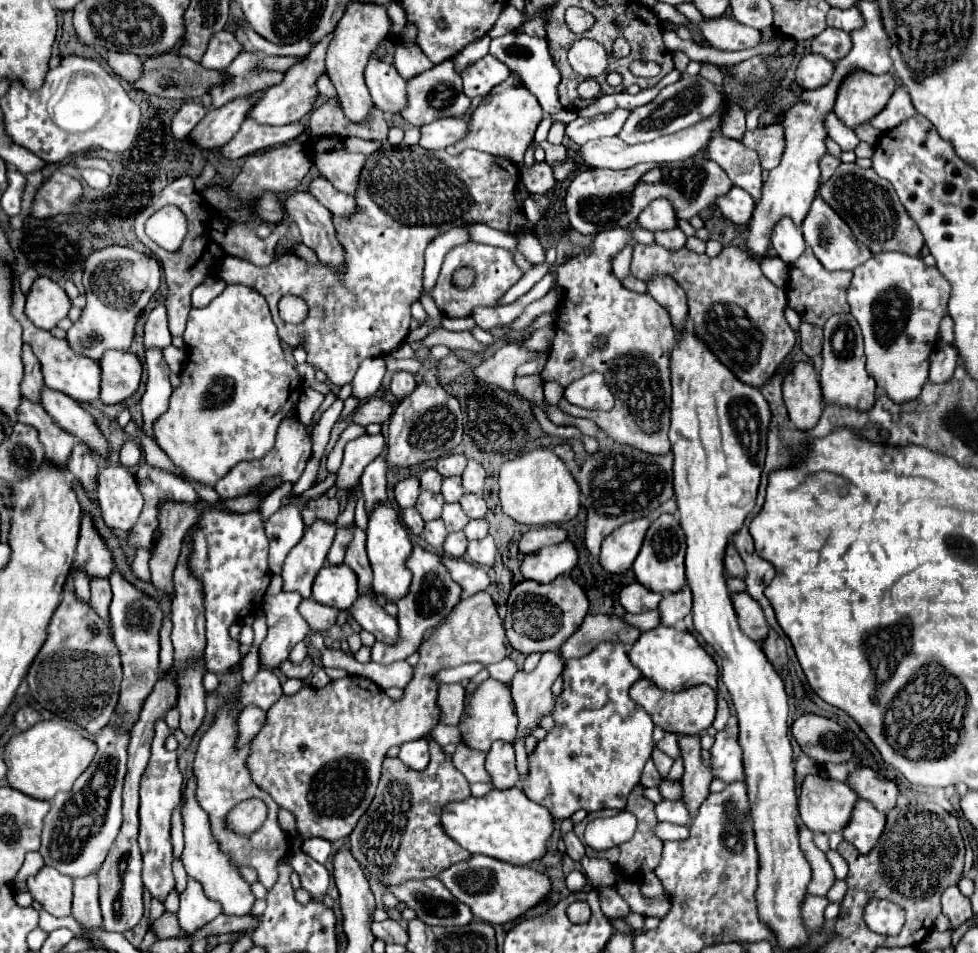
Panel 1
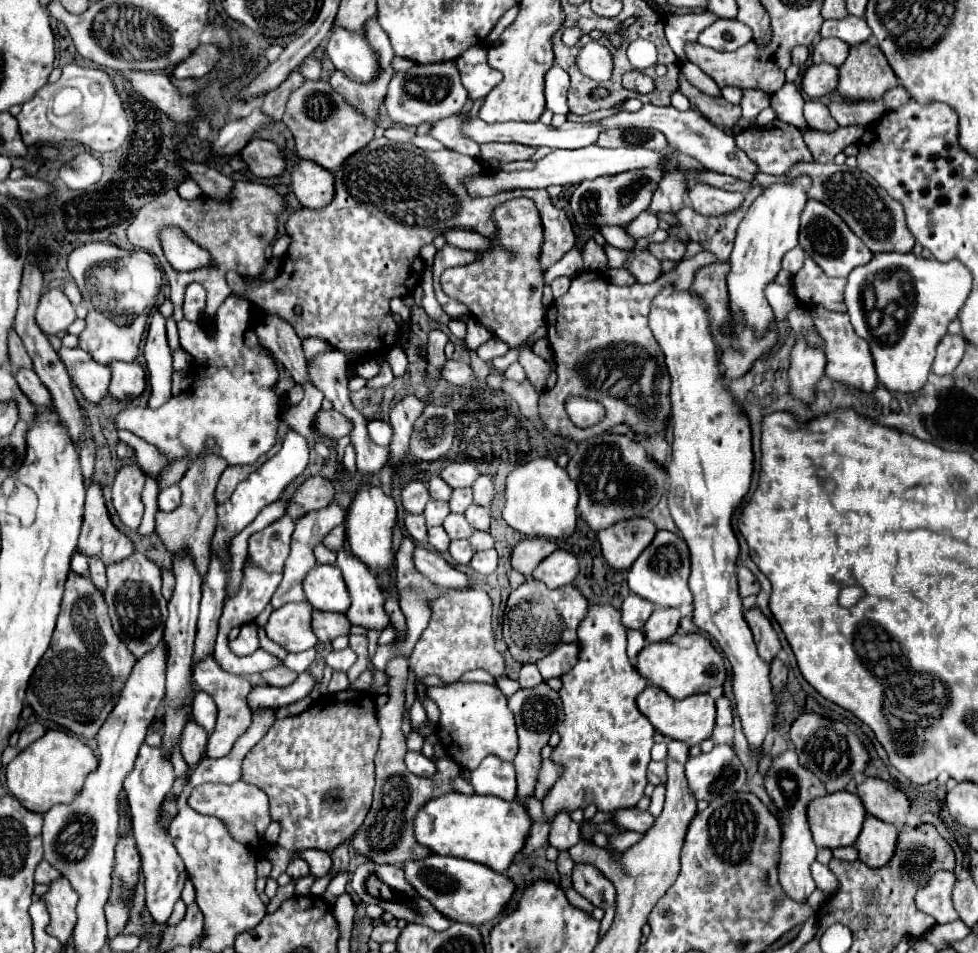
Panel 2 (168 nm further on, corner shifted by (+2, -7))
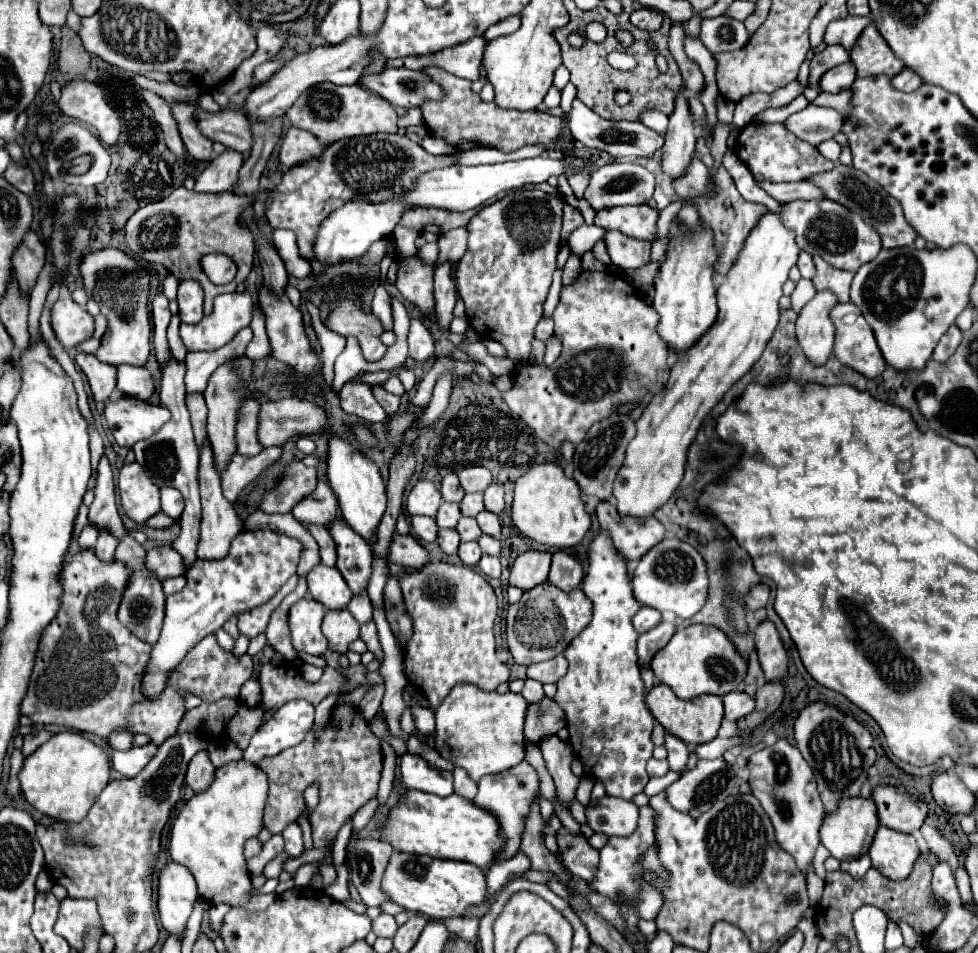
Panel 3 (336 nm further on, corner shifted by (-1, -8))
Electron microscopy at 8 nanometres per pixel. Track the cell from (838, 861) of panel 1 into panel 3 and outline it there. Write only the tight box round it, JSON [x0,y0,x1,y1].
[813,846,829,878]

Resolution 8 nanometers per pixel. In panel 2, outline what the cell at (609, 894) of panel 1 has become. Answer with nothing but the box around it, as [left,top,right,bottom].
[572,865,616,909]

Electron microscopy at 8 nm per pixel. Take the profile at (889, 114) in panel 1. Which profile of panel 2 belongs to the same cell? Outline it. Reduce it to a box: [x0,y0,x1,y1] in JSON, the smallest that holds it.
[882,87,910,111]

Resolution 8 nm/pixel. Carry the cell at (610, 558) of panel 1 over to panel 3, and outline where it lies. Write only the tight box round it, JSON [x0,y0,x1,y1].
[595,502,665,562]

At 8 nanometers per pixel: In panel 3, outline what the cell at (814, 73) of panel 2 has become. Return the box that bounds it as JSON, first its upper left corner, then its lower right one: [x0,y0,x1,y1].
[819,62,857,94]

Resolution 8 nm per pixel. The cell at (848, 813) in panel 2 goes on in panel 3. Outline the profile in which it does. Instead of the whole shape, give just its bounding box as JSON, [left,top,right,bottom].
[821,798,879,860]

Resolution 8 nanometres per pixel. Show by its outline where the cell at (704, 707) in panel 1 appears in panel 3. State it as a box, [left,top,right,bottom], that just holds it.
[647,684,723,746]

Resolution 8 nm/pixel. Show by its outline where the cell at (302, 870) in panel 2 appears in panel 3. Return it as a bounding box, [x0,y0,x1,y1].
[283,822,303,858]

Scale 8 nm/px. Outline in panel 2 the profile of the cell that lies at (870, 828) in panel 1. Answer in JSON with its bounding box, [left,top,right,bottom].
[854,815,896,867]

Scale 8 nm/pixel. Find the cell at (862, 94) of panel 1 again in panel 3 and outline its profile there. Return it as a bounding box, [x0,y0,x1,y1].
[851,22,905,78]

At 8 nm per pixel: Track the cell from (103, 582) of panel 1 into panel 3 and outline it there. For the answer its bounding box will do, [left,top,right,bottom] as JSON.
[95,530,119,560]

